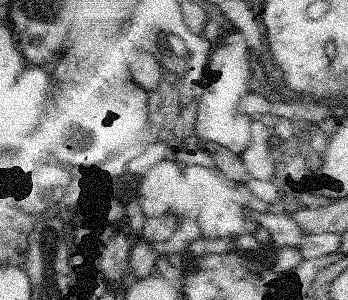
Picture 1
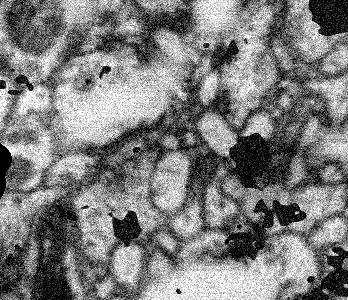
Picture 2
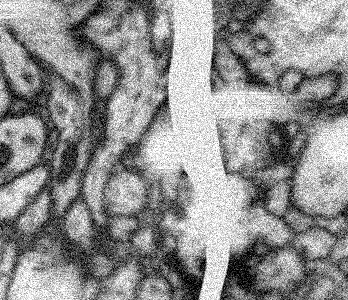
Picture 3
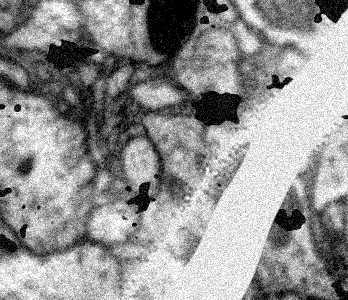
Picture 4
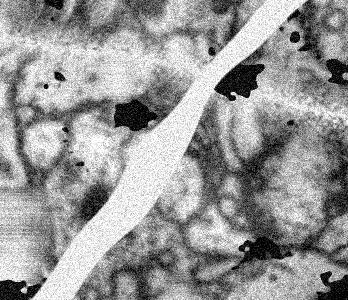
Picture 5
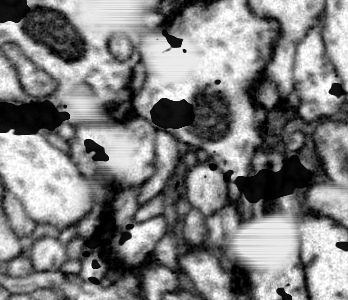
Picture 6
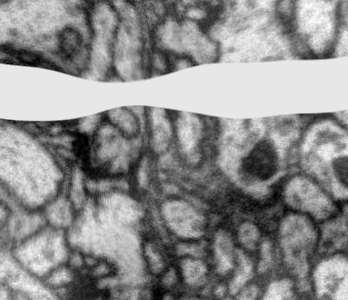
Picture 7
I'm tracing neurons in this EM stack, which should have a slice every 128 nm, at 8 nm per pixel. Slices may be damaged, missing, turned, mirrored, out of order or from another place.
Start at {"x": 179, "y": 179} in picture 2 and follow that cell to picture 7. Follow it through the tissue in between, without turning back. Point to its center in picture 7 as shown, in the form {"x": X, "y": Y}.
{"x": 186, "y": 223}

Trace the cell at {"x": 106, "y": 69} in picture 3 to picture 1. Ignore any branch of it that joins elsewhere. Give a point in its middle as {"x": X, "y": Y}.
{"x": 145, "y": 68}

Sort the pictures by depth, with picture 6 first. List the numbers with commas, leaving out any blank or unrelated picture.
6, 3, 7, 1, 2, 5, 4

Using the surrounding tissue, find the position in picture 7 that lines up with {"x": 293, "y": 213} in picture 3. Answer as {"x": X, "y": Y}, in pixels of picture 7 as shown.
{"x": 67, "y": 224}

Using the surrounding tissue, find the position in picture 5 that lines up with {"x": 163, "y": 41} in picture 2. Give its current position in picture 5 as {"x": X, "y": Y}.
{"x": 162, "y": 30}

